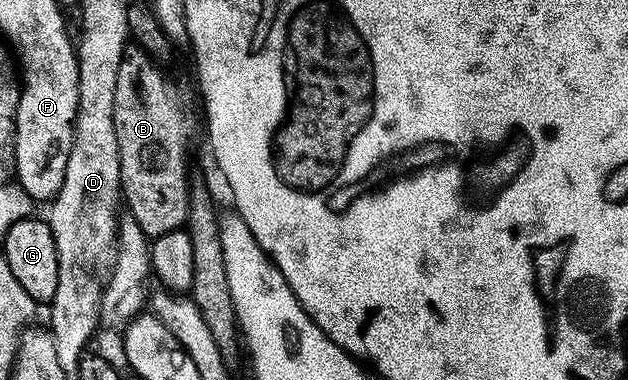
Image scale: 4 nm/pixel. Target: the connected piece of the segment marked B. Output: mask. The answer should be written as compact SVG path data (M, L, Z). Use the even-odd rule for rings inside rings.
M141 49L127 50L120 61L120 73L116 73L116 101L114 124L116 145L120 157L121 198L128 214L140 225L148 237L177 231L186 222L189 209L188 172L186 173L186 146L194 131L194 111L182 91L177 91L166 80L166 75L157 62Z

